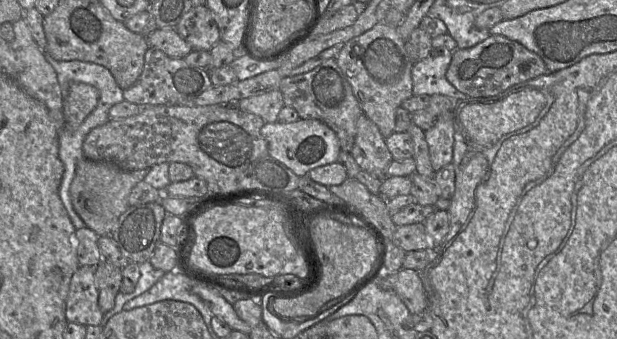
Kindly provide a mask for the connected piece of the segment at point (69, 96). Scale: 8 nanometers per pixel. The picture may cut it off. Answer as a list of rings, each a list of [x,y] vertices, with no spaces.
[[[72,83],[64,93],[65,127],[76,129],[96,108],[99,90],[86,83]]]

